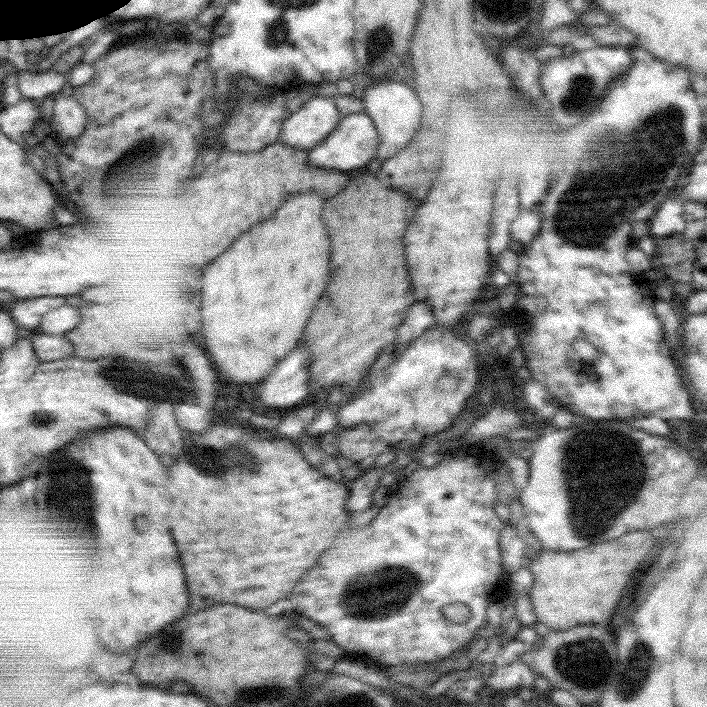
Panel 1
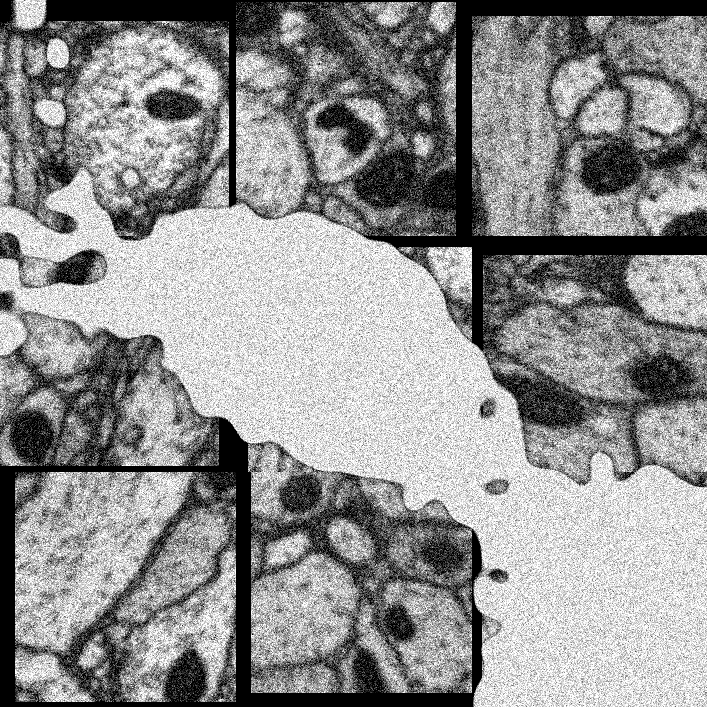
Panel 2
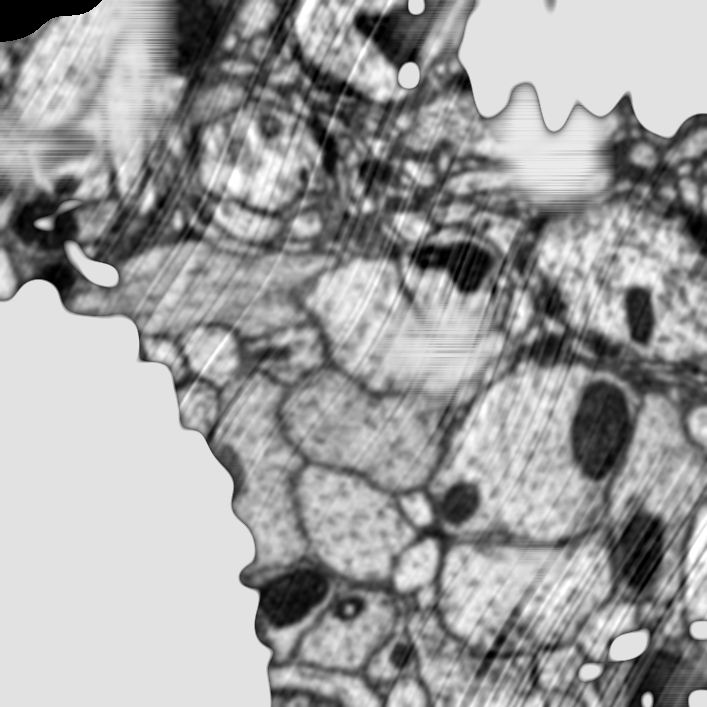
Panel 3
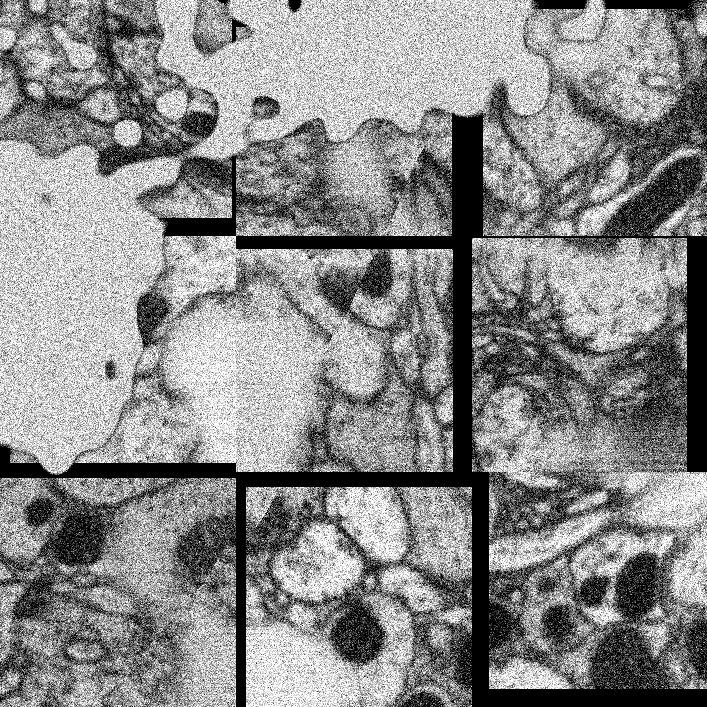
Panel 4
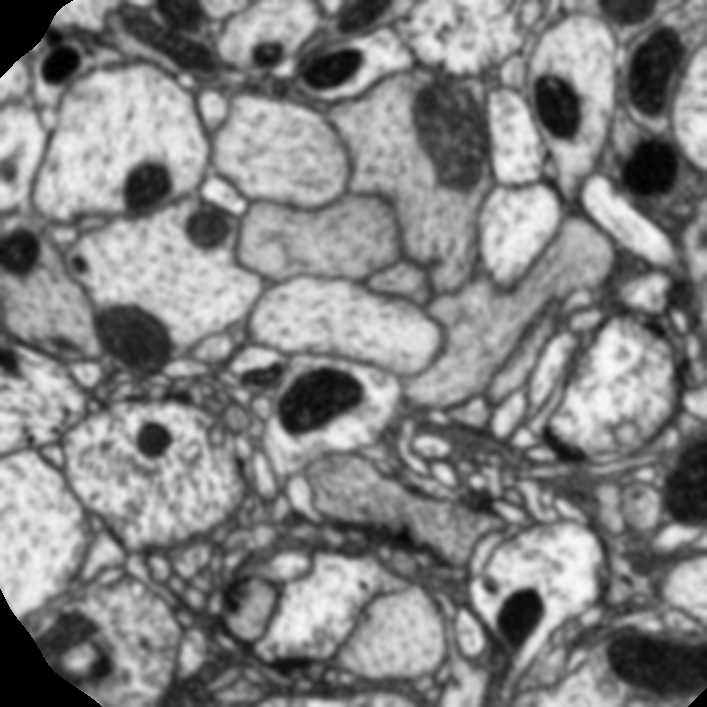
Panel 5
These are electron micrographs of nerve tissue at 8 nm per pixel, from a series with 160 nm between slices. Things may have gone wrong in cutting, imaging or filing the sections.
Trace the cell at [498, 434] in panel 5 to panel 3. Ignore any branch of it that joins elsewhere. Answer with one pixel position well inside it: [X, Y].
[310, 224]

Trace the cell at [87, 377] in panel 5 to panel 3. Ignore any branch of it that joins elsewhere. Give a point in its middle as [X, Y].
[704, 424]

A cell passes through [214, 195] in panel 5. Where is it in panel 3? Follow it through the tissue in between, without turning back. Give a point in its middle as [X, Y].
[415, 506]

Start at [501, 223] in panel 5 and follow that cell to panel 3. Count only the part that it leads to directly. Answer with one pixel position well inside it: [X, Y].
[211, 352]

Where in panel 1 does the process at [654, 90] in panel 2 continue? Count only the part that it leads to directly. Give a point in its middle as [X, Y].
[308, 126]

